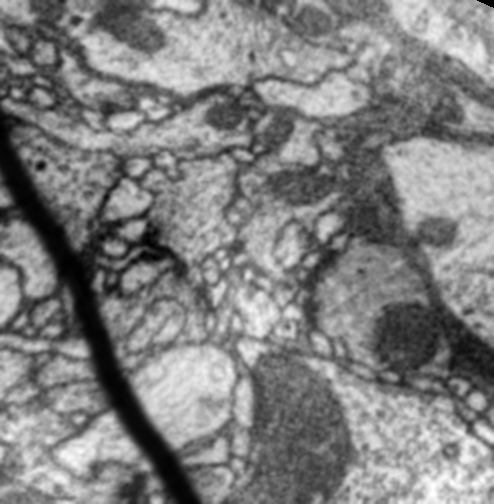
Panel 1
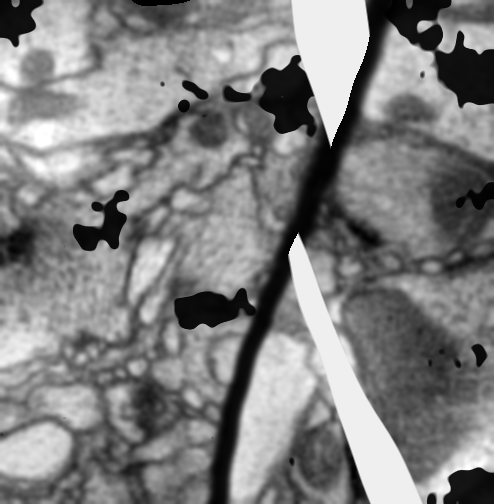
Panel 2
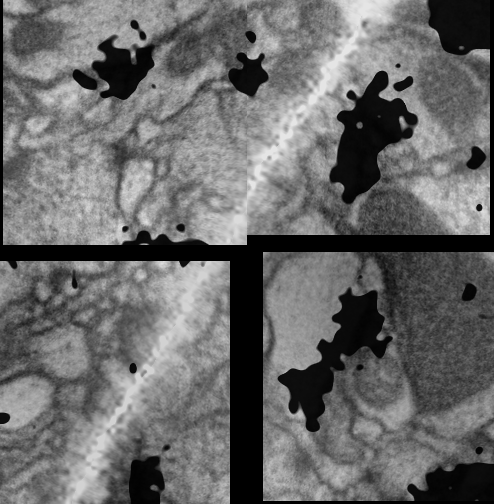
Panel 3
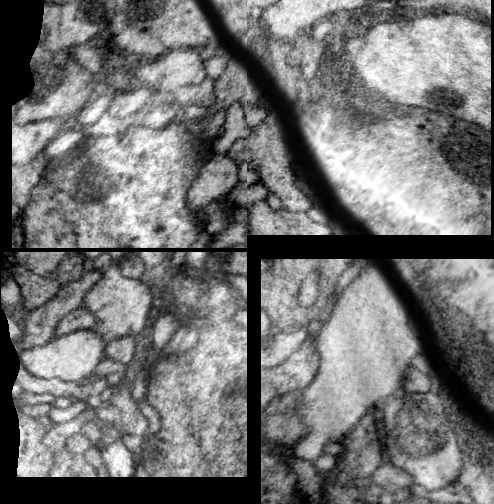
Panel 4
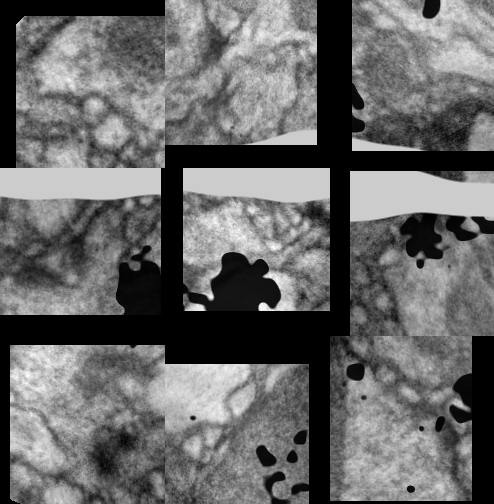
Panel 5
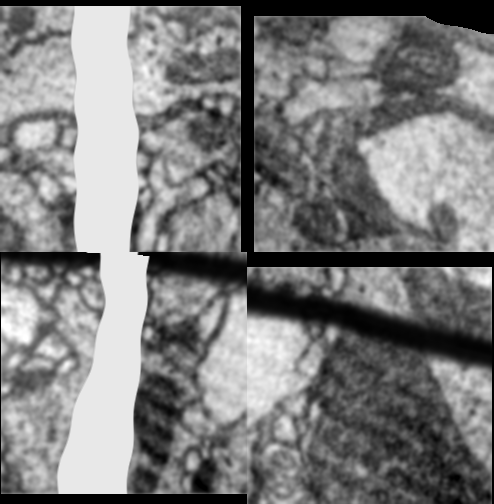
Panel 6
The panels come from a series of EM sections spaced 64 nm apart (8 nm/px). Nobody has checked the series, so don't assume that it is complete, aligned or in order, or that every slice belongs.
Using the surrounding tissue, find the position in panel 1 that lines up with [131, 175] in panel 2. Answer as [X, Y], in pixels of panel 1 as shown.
[141, 121]

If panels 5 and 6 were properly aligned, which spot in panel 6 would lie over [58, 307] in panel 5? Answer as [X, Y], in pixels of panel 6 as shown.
[62, 399]

